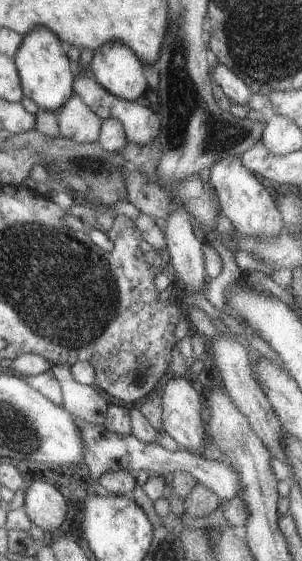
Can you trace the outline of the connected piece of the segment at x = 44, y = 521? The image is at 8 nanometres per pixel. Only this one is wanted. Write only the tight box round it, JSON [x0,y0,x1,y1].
[22,480,69,534]

